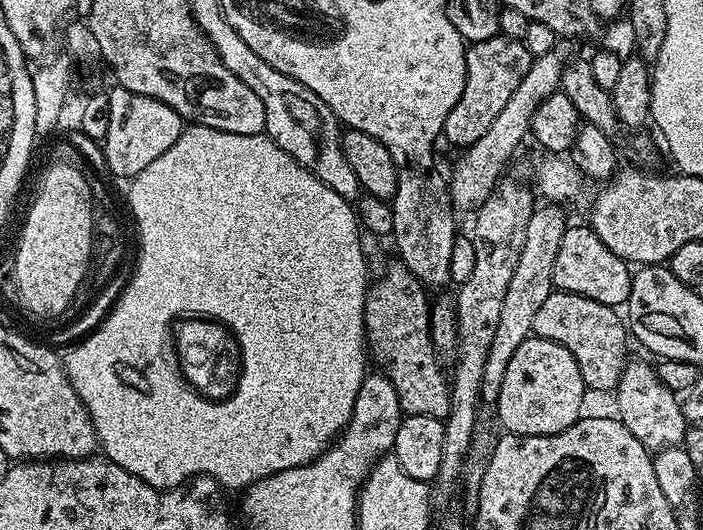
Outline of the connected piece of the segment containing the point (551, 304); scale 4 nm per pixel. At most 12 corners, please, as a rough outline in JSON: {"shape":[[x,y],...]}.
{"shape":[[554,290],[532,335],[566,346],[585,389],[619,385],[630,332],[613,305]]}

